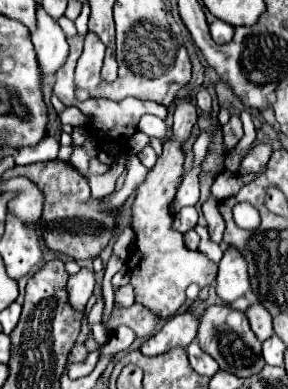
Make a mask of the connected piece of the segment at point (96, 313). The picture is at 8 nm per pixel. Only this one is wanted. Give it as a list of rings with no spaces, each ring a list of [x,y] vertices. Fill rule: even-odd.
[[[96,300],[94,308],[92,308],[92,310],[90,310],[90,314],[88,314],[89,333],[87,340],[92,336],[92,325],[96,320],[102,320],[102,310],[104,310],[104,300]]]

